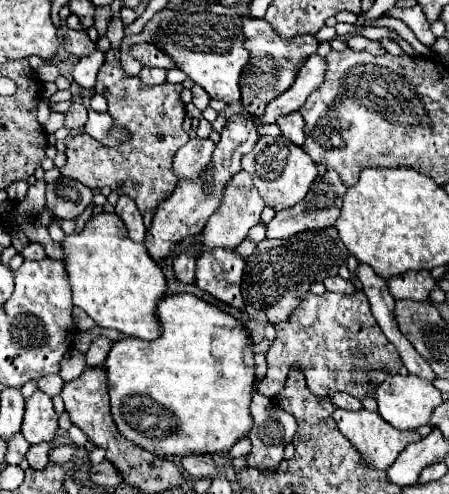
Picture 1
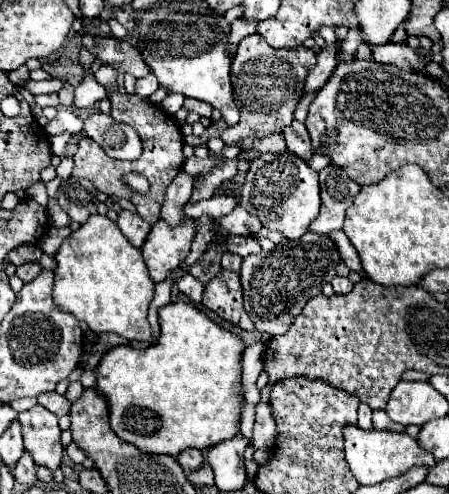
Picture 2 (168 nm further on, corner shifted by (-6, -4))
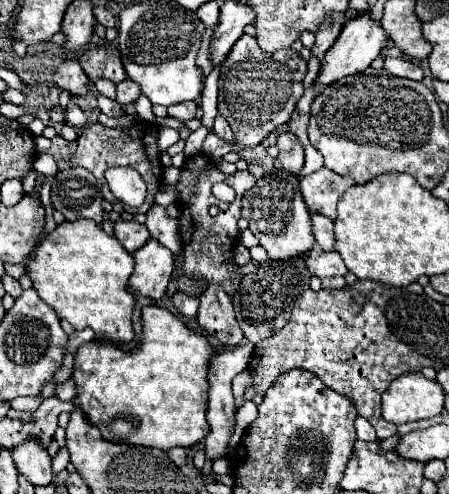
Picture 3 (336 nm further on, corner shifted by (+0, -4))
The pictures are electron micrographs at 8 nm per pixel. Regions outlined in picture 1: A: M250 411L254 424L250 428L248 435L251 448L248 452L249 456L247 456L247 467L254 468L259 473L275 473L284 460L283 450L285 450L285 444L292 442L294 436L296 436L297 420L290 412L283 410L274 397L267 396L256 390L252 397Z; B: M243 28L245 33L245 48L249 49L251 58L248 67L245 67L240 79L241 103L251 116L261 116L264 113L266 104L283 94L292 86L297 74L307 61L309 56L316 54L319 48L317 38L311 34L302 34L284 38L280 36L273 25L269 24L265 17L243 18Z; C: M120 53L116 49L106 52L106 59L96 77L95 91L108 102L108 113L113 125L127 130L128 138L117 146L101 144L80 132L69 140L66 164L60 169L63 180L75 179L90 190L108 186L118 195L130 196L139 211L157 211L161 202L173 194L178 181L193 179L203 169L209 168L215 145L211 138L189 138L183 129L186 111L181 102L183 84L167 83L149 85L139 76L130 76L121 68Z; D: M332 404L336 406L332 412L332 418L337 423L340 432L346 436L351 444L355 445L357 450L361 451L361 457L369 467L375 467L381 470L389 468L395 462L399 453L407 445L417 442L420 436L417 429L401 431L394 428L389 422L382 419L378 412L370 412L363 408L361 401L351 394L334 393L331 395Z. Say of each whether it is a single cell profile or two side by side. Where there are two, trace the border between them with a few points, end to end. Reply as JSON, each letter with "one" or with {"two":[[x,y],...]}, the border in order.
{"A":"one","B":"one","C":{"two":[[190,139],[172,157],[172,171],[179,179]]},"D":{"two":[[336,408],[343,407],[354,410],[362,408]]}}

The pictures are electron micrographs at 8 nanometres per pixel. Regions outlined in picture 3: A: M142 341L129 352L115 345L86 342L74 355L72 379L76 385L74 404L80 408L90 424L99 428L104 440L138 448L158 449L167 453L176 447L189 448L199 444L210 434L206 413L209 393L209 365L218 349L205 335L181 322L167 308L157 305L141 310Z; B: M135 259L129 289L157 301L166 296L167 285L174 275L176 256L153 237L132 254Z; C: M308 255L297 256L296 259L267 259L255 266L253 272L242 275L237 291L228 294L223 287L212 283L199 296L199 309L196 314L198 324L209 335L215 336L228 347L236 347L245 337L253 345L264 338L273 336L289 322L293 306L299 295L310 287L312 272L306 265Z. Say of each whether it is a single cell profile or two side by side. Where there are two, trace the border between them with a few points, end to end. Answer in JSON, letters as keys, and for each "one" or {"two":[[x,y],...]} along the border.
{"A":"one","B":"one","C":{"two":[[232,295],[234,317],[244,336]]}}

